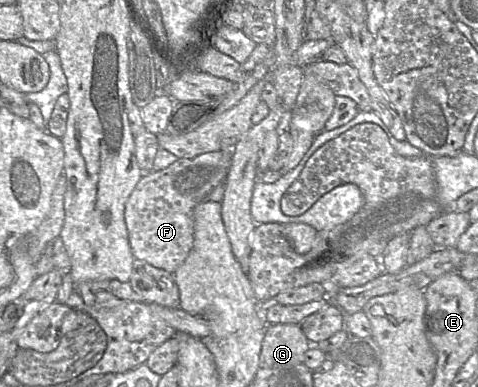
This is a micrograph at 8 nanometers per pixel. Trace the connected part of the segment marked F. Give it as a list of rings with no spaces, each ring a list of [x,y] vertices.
[[[230,151],[207,152],[193,158],[179,158],[167,168],[141,177],[126,202],[124,212],[134,258],[175,273],[193,246],[194,209],[219,185],[224,184],[225,191],[231,159]]]

